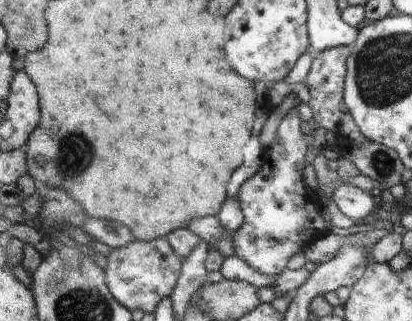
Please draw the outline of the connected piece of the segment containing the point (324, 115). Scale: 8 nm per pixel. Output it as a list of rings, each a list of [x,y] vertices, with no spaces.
[[[340,45],[314,54],[309,74],[305,80],[310,92],[310,101],[305,107],[311,108],[313,110],[313,120],[330,132],[339,132],[339,124],[343,117],[340,103],[343,102],[347,58],[350,51],[350,47]]]

